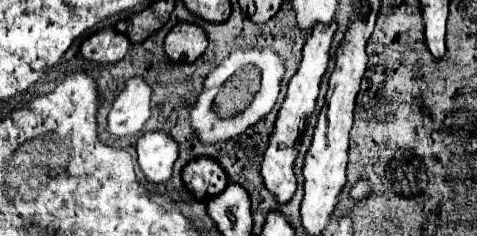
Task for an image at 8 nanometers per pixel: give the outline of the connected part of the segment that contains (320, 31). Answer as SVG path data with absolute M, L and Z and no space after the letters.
M332 21L330 25L324 23L316 23L316 27L312 29L312 33L308 35L308 41L304 45L302 51L302 63L298 73L292 77L290 85L288 85L288 93L286 99L282 103L282 109L278 113L278 119L274 123L274 133L270 137L270 145L266 149L264 161L262 161L262 175L264 175L264 183L268 185L268 191L272 191L272 195L276 197L276 203L288 203L296 191L296 175L294 175L294 161L300 149L300 141L304 137L306 131L306 123L308 117L314 113L316 109L316 99L320 93L320 83L322 77L328 69L328 61L330 61L330 43L332 37L336 33L336 21Z

